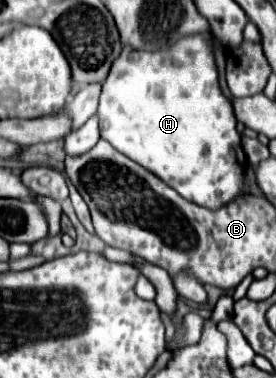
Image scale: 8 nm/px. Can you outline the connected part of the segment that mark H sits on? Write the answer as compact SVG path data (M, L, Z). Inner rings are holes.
M212 31L186 35L174 45L158 51L140 51L126 45L102 83L98 119L102 139L196 205L218 209L218 205L230 201L234 193L246 191L242 185L246 153L236 129L232 103L226 95L222 95L222 91L218 91Z

